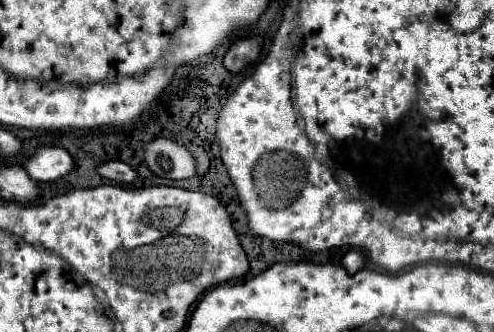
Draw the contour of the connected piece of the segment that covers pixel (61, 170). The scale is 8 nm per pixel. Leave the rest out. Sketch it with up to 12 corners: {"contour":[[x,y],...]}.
{"contour":[[39,147],[25,163],[35,181],[57,181],[75,169],[61,147]]}

